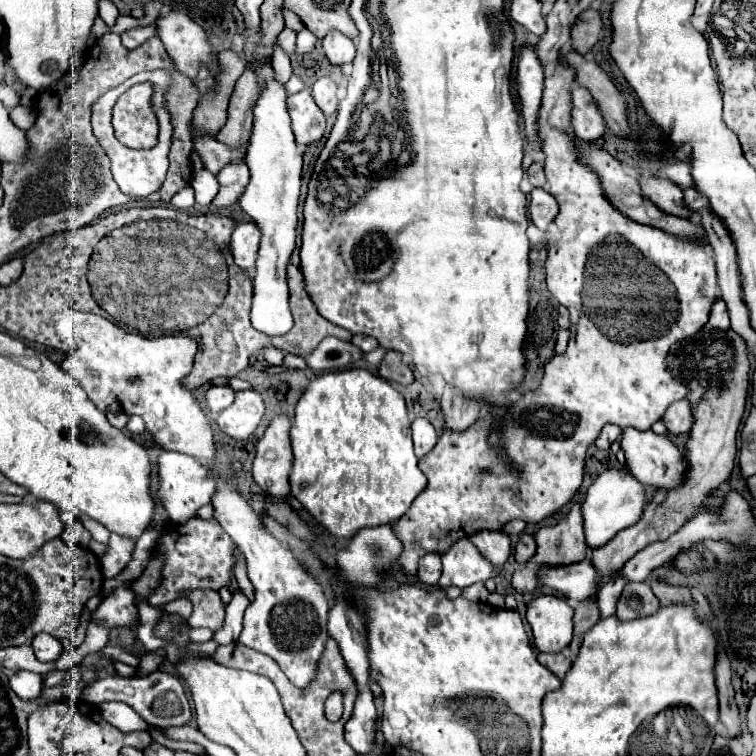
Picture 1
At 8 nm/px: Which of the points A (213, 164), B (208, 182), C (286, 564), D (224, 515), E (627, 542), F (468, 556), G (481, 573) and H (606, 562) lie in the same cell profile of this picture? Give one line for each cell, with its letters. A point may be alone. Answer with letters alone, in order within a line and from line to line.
A
B
C D
E H
F G

